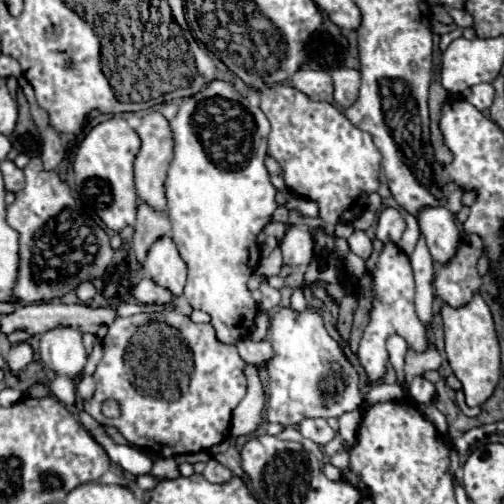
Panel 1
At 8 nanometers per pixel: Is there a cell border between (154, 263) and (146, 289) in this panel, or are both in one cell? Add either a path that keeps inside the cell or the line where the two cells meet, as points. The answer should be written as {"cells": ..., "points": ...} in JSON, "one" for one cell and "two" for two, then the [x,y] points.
{"cells":"two","points":[[144,277],[150,278],[159,286],[164,286],[174,294],[174,297]]}

